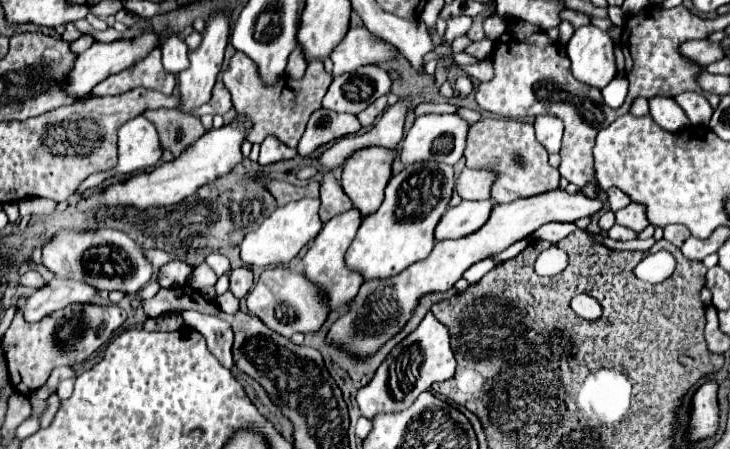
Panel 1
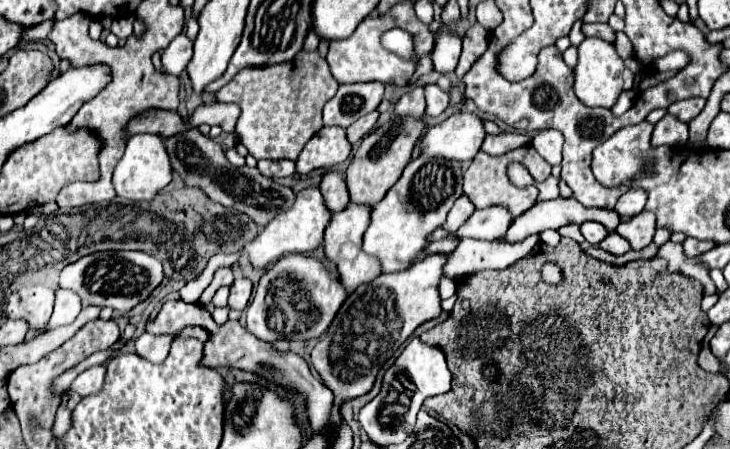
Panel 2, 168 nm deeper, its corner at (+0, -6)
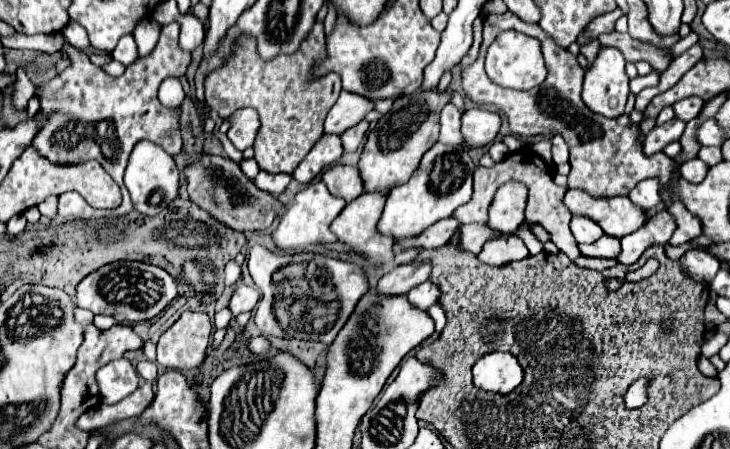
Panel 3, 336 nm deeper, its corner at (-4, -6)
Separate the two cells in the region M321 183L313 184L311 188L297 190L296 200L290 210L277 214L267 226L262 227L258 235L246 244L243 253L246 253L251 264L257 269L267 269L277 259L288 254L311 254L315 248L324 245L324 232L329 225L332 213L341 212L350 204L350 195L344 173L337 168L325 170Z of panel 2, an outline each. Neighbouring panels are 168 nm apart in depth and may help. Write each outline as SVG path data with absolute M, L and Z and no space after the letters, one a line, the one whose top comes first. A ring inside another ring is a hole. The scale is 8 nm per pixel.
M337 168L325 170L325 176L321 178L321 183L317 182L324 202L331 213L341 212L350 204L350 195L344 173L340 173Z
M317 184L301 192L297 190L296 200L290 210L277 214L267 226L262 227L254 240L246 244L243 253L248 255L251 264L257 269L267 269L277 259L288 254L311 254L315 248L324 245L324 232L331 215Z

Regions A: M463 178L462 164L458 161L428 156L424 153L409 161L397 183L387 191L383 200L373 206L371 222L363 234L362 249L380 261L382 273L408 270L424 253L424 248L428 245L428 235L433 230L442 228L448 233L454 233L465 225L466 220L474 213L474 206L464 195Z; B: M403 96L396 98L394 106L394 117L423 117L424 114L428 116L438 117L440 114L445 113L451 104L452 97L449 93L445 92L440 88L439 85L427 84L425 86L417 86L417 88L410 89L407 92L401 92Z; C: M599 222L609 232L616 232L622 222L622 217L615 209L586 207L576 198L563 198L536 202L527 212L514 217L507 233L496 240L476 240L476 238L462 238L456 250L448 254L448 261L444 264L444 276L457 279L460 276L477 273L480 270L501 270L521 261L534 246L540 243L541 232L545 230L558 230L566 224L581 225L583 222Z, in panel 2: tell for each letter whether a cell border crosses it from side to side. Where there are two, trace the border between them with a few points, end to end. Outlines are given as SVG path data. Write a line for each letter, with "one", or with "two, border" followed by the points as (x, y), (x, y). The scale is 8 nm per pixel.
A: two, border (464, 195), (461, 195), (454, 202), (440, 227)
B: two, border (424, 86), (425, 100), (426, 113)
C: two, border (539, 235), (528, 235), (518, 241), (511, 241), (503, 237)

